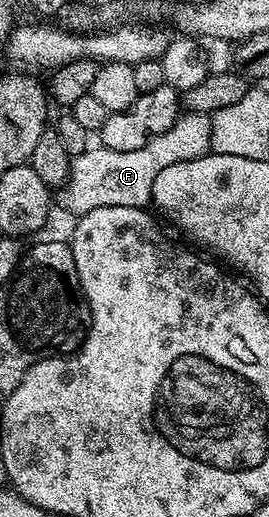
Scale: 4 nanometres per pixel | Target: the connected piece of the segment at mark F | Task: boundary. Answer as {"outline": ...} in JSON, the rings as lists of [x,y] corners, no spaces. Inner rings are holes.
{"outline":[[[187,111],[177,118],[175,124],[167,129],[162,136],[154,137],[142,148],[135,152],[115,152],[113,149],[106,149],[101,146],[90,146],[84,153],[75,155],[72,158],[66,187],[61,189],[63,208],[79,216],[86,211],[93,211],[100,207],[138,207],[145,209],[152,202],[154,180],[158,178],[159,172],[170,168],[173,164],[186,163],[187,160],[201,158],[209,153],[211,149],[210,128],[212,127],[211,117],[207,114]]]}

